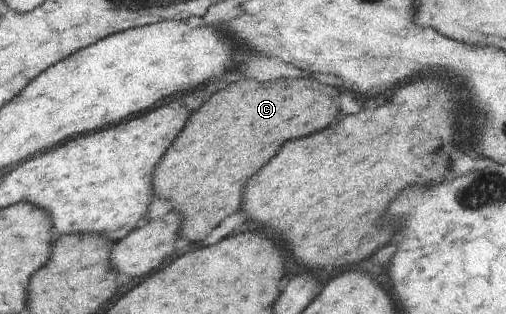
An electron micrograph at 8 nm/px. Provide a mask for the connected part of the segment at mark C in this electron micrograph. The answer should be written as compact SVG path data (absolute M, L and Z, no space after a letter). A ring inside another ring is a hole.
M244 78L216 92L192 114L178 142L170 146L166 158L162 158L152 174L154 196L170 200L182 216L180 236L190 242L200 242L224 218L236 214L246 180L268 164L282 144L328 128L330 120L338 114L336 104L336 98L330 104L330 86L322 86L312 78L292 80L290 84L288 80L260 84ZM332 108L336 112L330 112Z

